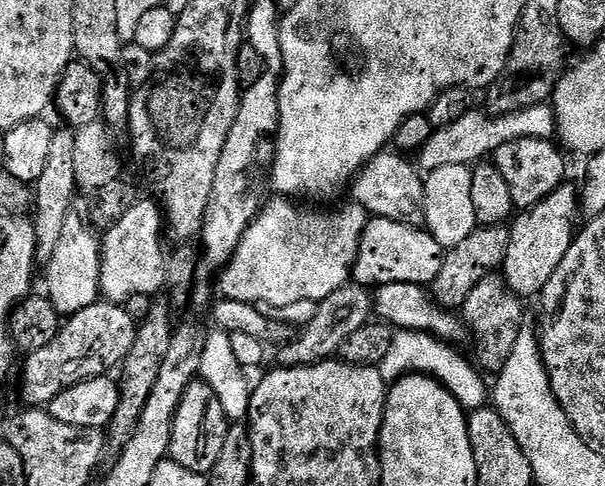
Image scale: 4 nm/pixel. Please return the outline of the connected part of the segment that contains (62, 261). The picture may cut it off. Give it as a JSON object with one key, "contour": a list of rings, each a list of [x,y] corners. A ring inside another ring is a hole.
{"contour":[[[78,212],[70,213],[67,222],[64,223],[64,236],[60,236],[60,244],[56,244],[56,252],[52,254],[52,260],[44,266],[46,269],[44,293],[52,300],[58,313],[63,316],[80,312],[100,298],[102,243],[100,234],[93,230],[95,227],[87,222],[78,215]]]}

